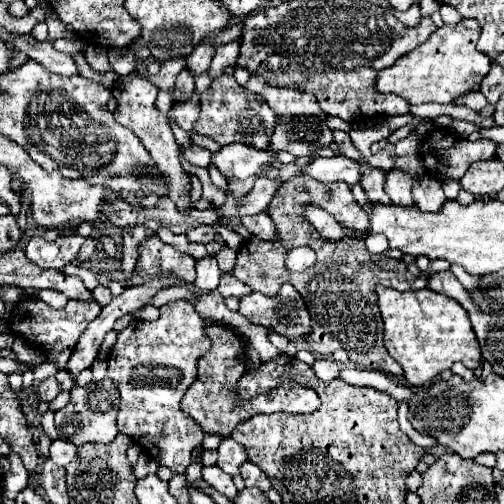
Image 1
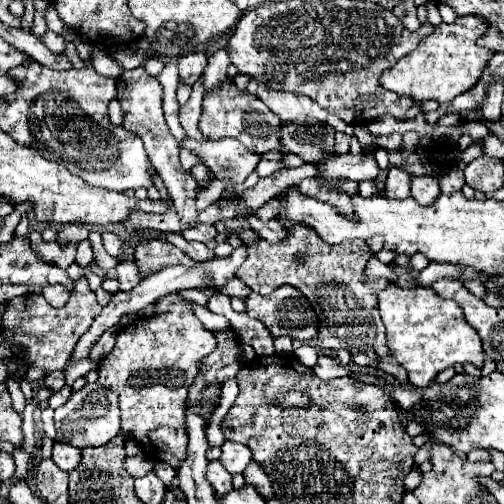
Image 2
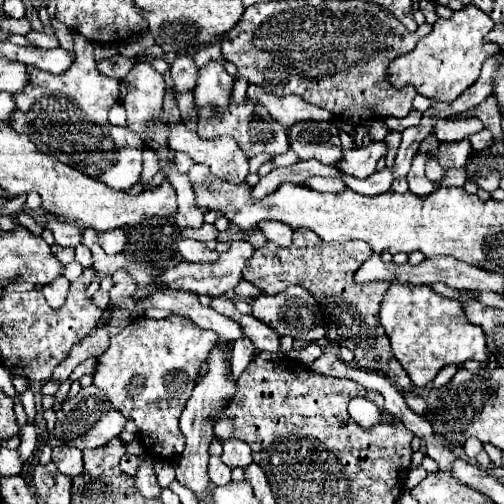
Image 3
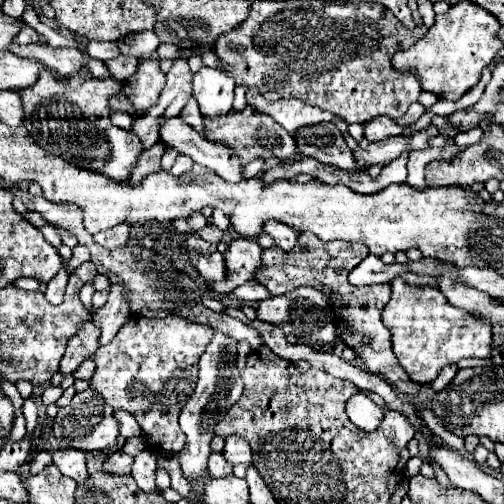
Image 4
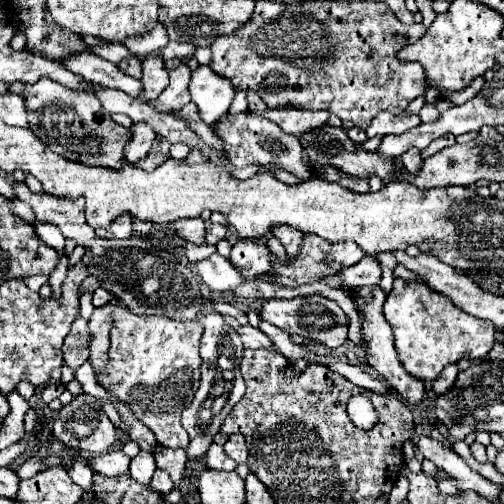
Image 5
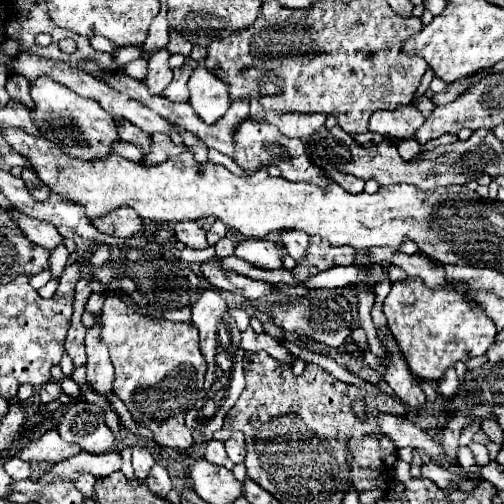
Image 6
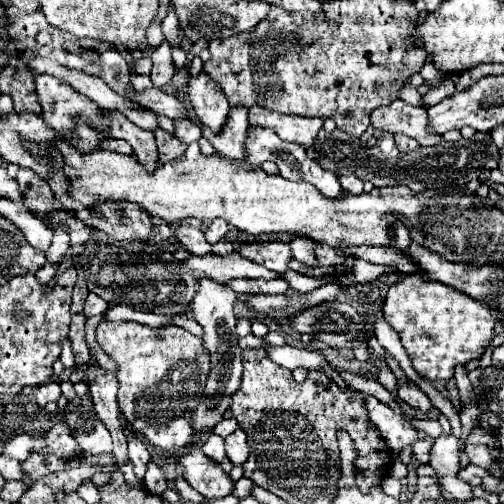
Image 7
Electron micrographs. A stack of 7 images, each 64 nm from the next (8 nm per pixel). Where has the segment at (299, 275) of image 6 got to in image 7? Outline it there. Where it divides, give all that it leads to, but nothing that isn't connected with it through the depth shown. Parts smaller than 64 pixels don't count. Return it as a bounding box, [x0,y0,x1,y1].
[314,244,348,266]

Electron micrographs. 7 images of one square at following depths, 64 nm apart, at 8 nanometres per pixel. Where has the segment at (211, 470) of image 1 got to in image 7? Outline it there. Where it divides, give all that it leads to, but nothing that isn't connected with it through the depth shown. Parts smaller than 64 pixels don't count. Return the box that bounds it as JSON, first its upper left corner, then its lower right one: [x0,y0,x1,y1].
[202,434,232,472]

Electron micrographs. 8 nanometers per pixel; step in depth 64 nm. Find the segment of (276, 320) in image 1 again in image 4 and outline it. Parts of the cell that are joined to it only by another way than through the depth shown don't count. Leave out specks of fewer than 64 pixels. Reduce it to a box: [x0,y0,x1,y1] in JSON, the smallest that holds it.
[256,288,336,344]

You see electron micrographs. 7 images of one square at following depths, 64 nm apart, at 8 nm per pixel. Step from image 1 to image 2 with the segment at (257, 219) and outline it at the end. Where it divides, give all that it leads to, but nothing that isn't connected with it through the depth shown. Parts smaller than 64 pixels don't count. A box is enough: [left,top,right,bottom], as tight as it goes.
[246,216,286,242]

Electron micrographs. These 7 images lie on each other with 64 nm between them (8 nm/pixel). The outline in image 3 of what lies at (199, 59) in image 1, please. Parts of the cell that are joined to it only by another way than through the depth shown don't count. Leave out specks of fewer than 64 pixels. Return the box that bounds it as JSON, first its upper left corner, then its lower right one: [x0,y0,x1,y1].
[172,56,198,92]

